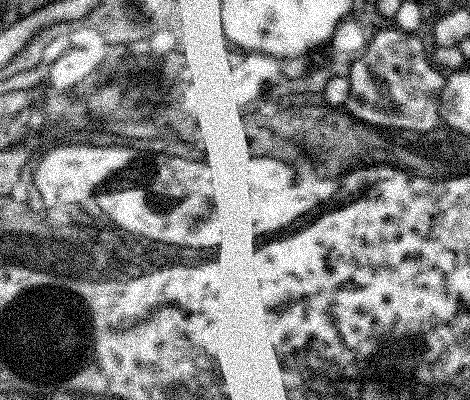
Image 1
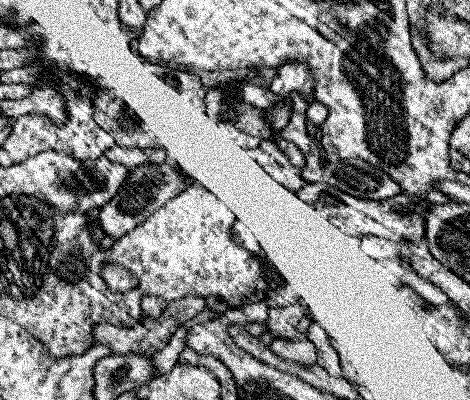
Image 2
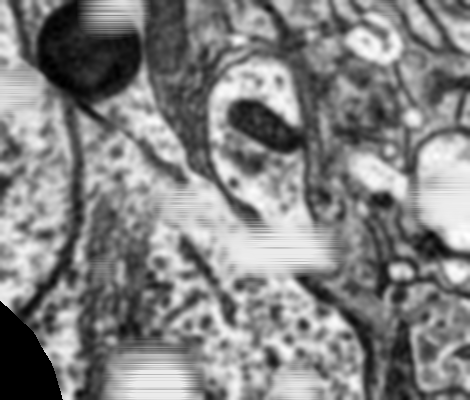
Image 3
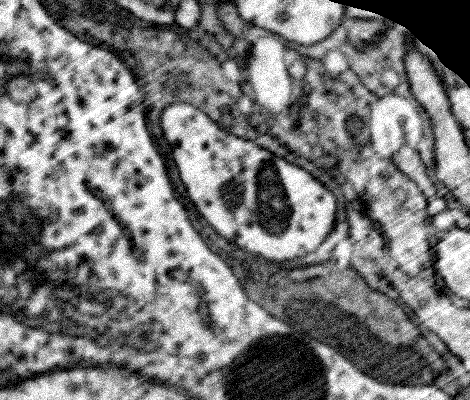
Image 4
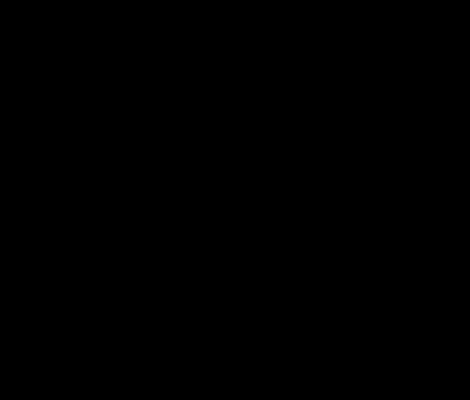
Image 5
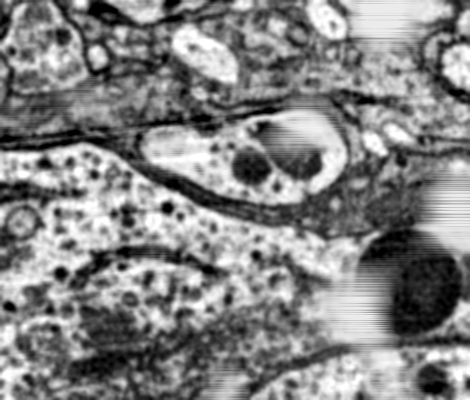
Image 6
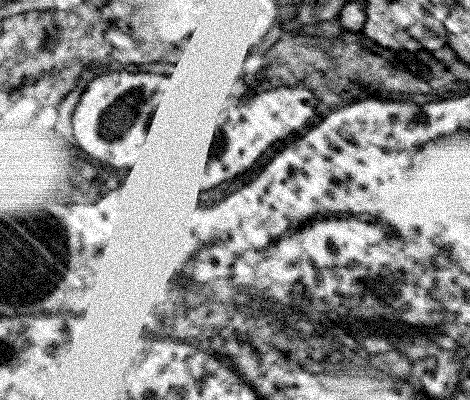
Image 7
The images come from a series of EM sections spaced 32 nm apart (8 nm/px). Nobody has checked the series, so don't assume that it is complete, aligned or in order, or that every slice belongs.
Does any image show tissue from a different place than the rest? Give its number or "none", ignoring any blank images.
2

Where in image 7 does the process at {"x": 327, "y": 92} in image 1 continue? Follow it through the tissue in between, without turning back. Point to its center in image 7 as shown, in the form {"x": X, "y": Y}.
{"x": 352, "y": 19}

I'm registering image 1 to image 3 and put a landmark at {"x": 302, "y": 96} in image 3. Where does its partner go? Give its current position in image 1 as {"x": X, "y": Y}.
{"x": 95, "y": 146}

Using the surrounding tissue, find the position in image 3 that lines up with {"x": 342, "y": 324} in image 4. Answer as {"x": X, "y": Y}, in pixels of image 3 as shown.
{"x": 170, "y": 12}

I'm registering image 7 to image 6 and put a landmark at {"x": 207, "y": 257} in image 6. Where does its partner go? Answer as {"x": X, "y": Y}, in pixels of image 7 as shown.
{"x": 273, "y": 230}

